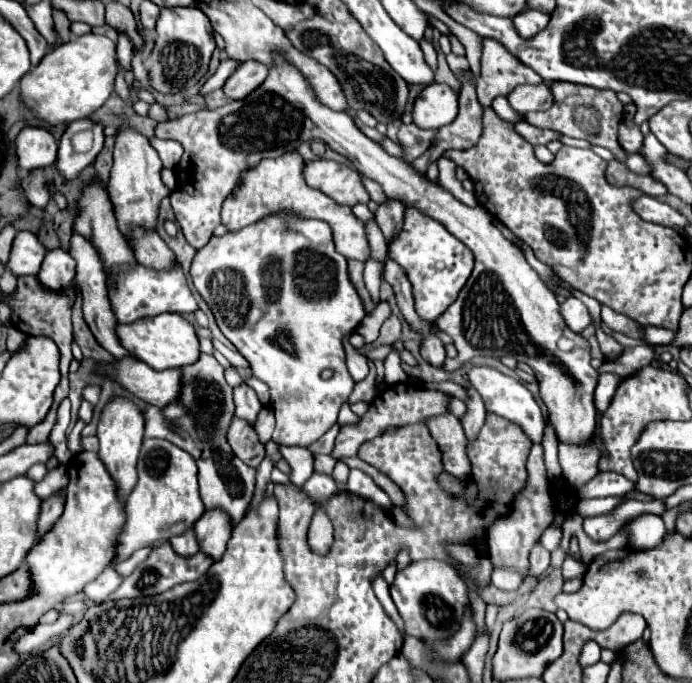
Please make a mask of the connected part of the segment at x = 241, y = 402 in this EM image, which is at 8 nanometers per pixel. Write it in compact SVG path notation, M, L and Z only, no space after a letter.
M242 382L240 386L234 388L234 404L236 404L236 416L254 424L256 414L260 412L262 404L260 404L256 392L246 382Z

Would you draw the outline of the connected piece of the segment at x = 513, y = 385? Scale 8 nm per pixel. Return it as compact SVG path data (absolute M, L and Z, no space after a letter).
M474 366L470 370L470 382L478 390L478 394L482 396L488 412L494 412L494 414L498 414L510 422L516 422L534 444L542 444L546 422L544 422L544 416L540 412L540 406L536 404L534 396L530 394L530 390L526 390L518 380L504 376L498 370L486 368L486 366Z

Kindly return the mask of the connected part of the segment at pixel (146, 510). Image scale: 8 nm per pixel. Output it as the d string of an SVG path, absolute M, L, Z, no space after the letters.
M144 440L138 458L138 484L126 502L126 522L120 538L116 538L116 562L128 560L136 550L150 546L158 540L168 540L194 526L204 514L204 502L200 502L196 460L170 444L168 440Z

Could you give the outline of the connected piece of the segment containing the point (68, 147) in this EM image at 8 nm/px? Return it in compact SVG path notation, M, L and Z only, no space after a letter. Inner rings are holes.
M78 120L78 122L68 124L68 128L64 130L60 144L58 144L58 160L56 160L58 172L66 180L78 178L78 174L94 162L96 154L102 150L102 142L104 142L104 132L102 132L102 126L98 126L96 122ZM86 130L92 132L92 146L86 152L76 152L72 146L72 138L80 132L86 132Z

